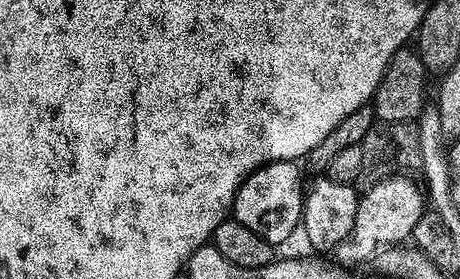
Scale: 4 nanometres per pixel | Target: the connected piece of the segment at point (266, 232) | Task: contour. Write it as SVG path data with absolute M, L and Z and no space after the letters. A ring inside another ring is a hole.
M280 161L269 163L256 169L240 185L234 198L232 218L240 225L260 233L264 241L281 245L293 231L299 230L302 221L302 200L304 198L304 179L297 162Z

